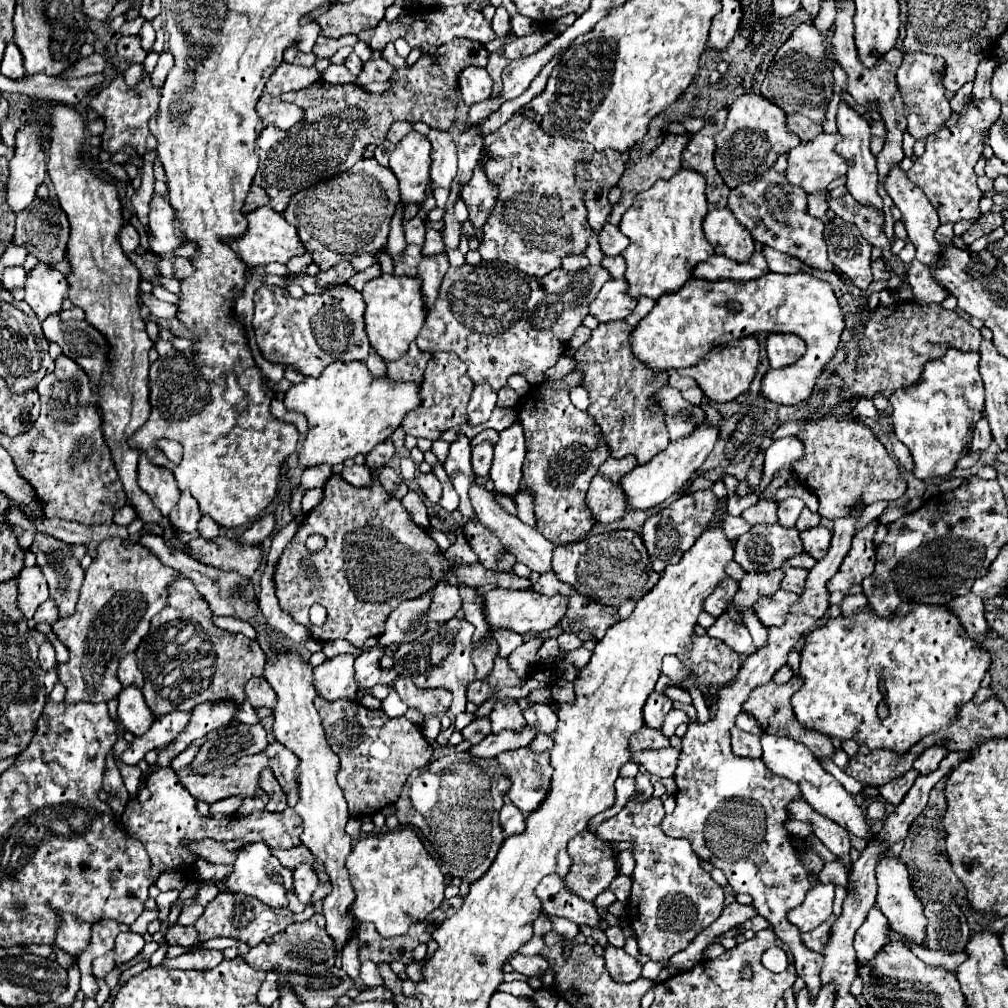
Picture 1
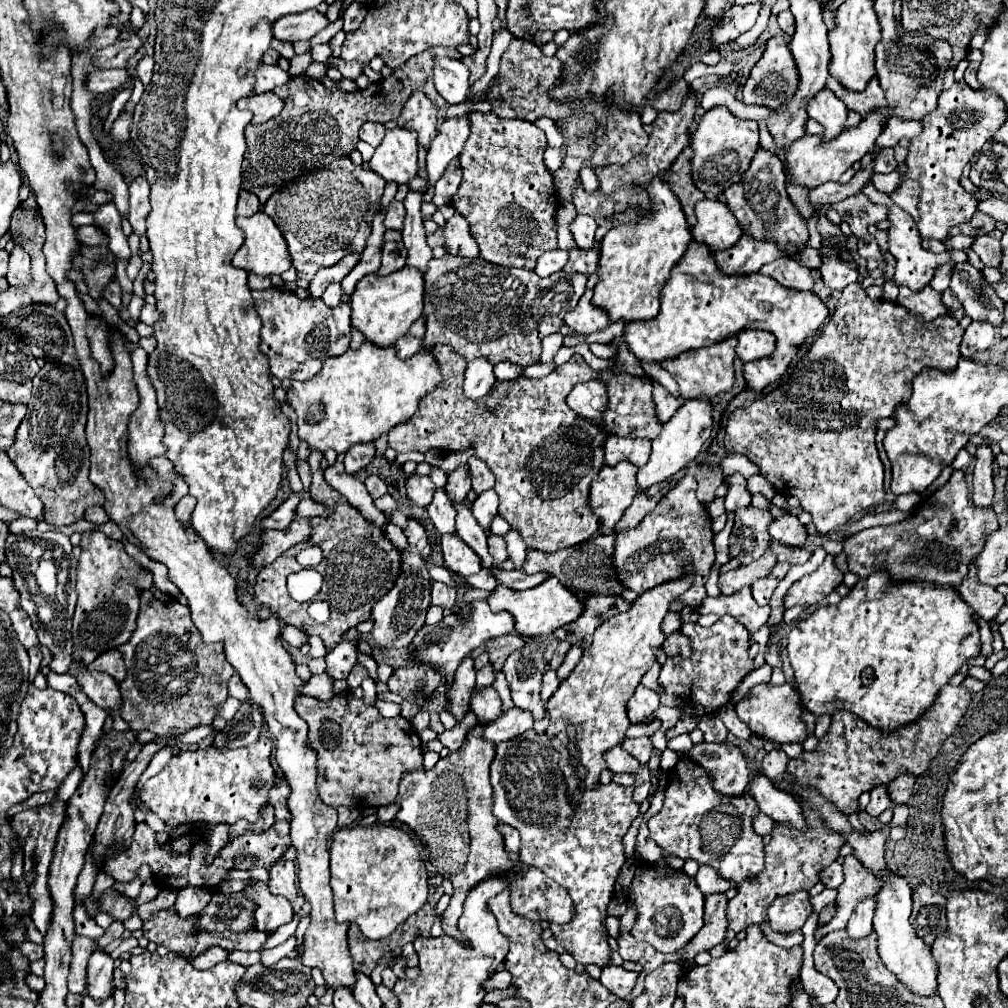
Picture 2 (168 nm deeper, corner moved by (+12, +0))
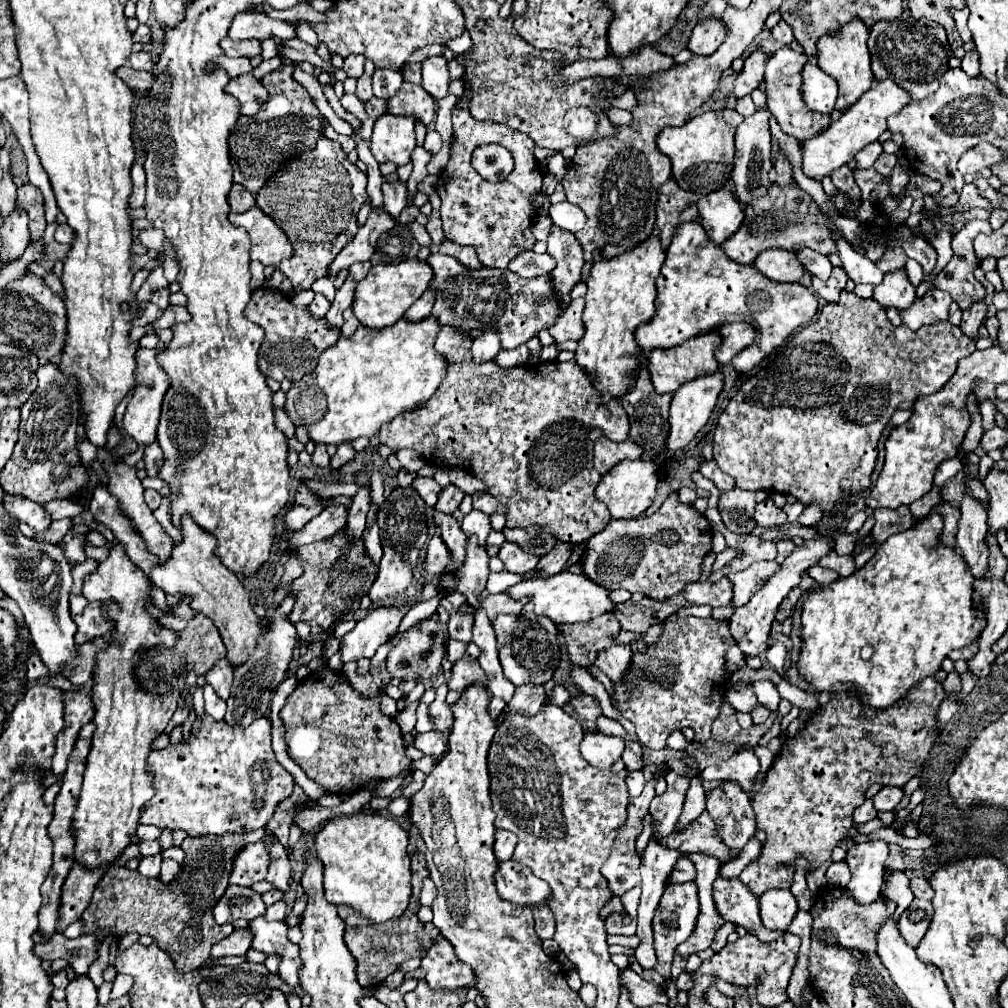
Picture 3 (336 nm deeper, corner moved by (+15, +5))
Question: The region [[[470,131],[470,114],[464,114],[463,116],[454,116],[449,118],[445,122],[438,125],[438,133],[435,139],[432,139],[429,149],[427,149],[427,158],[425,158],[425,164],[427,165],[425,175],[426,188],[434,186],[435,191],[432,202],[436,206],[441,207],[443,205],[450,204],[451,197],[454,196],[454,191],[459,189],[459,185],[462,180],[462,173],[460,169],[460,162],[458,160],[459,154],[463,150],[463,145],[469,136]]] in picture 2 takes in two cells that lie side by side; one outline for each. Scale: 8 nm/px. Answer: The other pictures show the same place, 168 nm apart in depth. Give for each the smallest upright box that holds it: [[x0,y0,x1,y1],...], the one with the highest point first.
[[426,113,469,188],[432,158,462,207]]

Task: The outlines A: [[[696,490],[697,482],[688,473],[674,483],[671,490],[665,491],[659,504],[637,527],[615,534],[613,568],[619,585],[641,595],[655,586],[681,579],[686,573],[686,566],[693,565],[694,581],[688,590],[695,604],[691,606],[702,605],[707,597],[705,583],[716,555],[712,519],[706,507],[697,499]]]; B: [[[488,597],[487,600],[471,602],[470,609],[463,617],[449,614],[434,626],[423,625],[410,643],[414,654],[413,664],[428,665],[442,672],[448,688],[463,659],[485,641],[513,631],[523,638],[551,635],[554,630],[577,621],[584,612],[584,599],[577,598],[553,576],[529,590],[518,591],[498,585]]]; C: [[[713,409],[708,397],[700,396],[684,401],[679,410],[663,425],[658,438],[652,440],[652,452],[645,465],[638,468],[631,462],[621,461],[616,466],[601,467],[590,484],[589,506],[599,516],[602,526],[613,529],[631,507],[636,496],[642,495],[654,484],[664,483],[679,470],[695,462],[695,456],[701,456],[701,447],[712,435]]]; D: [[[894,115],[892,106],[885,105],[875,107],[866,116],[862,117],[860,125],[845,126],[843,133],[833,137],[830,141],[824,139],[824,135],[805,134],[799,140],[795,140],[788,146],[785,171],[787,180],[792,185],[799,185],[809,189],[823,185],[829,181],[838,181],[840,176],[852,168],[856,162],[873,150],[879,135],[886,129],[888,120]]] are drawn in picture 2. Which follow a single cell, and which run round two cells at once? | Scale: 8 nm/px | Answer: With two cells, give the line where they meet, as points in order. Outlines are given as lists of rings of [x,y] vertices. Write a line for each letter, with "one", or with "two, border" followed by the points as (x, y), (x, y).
A: one
B: two, border (486, 600), (487, 604), (494, 611), (506, 610), (511, 614), (514, 618), (514, 630)
C: two, border (638, 468), (635, 474), (635, 483), (643, 491)
D: one

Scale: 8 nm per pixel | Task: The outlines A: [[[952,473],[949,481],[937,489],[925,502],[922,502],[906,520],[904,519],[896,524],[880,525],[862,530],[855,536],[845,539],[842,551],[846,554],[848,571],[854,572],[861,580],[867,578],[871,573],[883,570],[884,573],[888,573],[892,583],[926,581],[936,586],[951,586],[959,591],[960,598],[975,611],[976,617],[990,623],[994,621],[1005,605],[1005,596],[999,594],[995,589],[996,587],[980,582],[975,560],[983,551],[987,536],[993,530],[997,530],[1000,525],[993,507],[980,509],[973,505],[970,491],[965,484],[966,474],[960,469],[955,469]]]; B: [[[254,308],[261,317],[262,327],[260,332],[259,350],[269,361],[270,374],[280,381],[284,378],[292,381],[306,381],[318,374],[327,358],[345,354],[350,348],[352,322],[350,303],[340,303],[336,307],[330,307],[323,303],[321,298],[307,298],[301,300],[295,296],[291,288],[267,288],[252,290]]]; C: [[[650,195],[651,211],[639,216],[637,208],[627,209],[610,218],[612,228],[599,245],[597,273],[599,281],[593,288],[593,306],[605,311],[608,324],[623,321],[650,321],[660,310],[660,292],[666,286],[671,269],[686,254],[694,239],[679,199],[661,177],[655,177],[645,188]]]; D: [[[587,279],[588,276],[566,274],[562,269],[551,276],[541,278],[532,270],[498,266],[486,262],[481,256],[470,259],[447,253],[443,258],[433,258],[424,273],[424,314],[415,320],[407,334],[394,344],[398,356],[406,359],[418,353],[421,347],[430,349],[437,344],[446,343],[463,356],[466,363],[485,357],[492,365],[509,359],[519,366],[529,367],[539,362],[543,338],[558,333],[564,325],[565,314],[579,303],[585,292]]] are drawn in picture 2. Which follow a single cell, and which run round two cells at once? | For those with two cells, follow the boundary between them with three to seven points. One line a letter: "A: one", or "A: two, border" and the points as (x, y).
A: two, border (974, 560), (969, 564), (966, 575), (955, 588)
B: one
C: one
D: two, border (424, 312), (425, 331), (422, 338), (423, 346)

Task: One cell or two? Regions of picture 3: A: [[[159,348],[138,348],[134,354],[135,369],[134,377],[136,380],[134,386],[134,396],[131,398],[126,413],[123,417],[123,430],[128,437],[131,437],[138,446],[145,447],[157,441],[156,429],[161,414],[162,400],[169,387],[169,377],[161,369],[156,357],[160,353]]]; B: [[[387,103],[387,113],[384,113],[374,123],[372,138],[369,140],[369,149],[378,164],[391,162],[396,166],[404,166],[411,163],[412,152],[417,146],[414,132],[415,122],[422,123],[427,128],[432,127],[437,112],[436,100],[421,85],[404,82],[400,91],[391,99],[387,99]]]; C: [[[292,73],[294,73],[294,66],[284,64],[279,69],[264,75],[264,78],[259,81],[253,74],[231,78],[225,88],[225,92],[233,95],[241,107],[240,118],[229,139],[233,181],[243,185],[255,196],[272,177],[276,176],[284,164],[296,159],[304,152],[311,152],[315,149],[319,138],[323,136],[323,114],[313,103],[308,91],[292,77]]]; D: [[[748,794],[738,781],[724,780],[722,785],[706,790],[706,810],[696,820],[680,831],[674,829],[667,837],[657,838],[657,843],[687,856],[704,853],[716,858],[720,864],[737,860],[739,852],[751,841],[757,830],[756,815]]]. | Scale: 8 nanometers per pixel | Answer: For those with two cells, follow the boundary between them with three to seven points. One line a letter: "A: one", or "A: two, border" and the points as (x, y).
A: one
B: two, border (387, 113), (408, 115), (415, 121)
C: two, border (262, 80), (261, 83), (268, 91), (269, 97), (254, 115), (241, 114)
D: two, border (706, 809), (718, 827), (717, 834), (734, 852), (738, 853)

